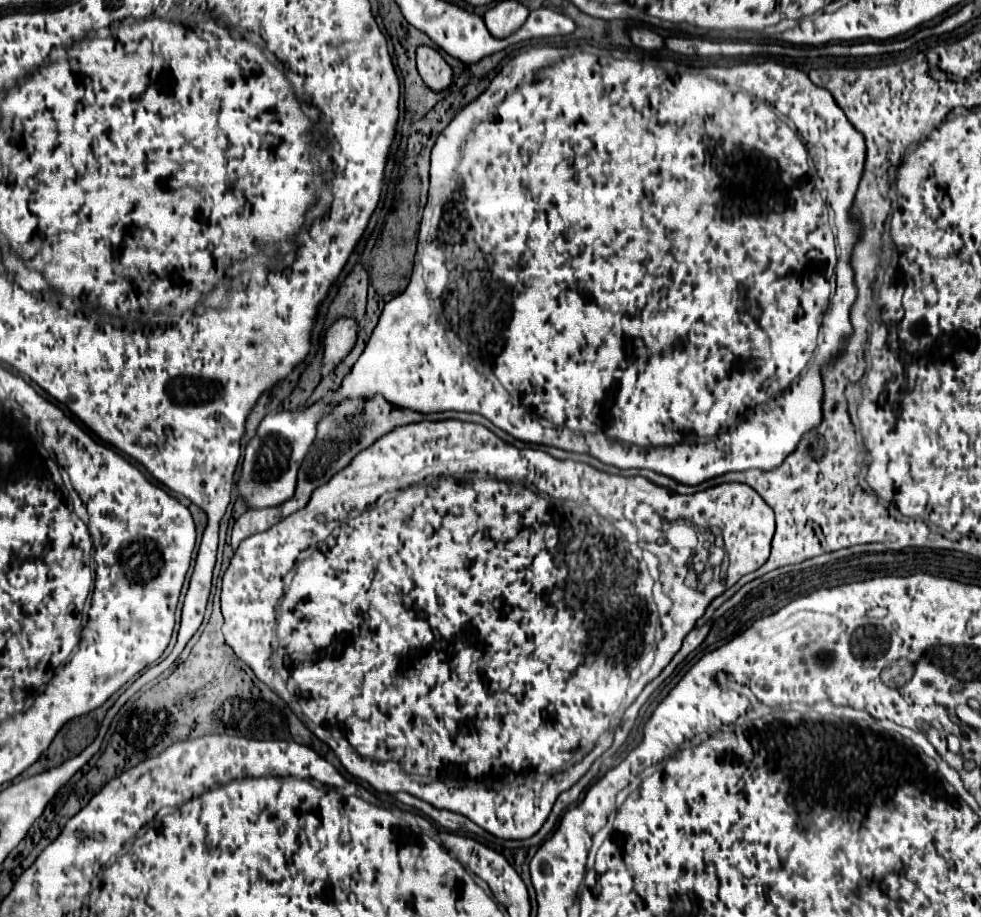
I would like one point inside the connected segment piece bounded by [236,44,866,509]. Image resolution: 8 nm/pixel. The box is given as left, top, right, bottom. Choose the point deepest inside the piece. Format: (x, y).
(694, 260)

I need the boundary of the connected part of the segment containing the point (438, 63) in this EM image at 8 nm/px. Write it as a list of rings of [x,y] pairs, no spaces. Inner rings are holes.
[[[420,45],[416,49],[416,65],[424,83],[434,91],[444,91],[452,83],[452,69],[436,49]]]

